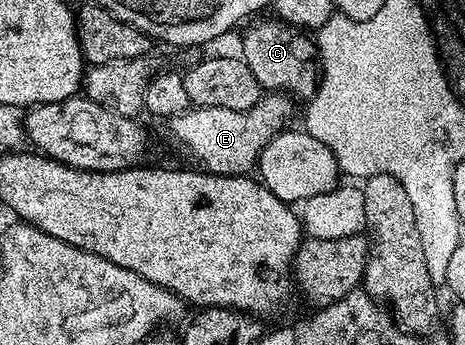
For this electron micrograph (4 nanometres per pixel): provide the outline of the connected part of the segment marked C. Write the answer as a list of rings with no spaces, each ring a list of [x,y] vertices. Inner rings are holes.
[[[278,18],[263,20],[255,24],[243,36],[243,52],[241,58],[253,70],[260,89],[263,90],[287,90],[290,84],[299,84],[303,92],[312,91],[311,84],[303,80],[307,67],[317,60],[317,44],[311,40],[306,31],[294,28],[292,24],[284,24]],[[303,80],[303,81],[302,81]],[[311,88],[311,89],[310,89]]]

